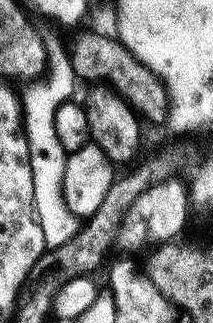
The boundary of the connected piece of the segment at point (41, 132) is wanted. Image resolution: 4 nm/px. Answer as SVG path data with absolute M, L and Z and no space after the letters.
M57 43L44 44L43 50L49 54L49 72L46 73L45 79L41 79L38 83L33 83L26 89L25 95L23 91L23 118L25 121L25 136L27 137L27 145L29 146L29 156L31 157L31 169L33 170L33 180L35 181L35 209L39 217L39 225L43 229L43 237L45 238L45 246L49 249L56 249L61 246L74 234L76 234L79 223L73 212L65 203L63 185L63 175L65 173L65 160L67 152L63 149L63 145L59 145L59 137L55 133L55 121L53 120L53 109L58 107L66 98L65 83L61 80L61 63L63 67L63 47Z

